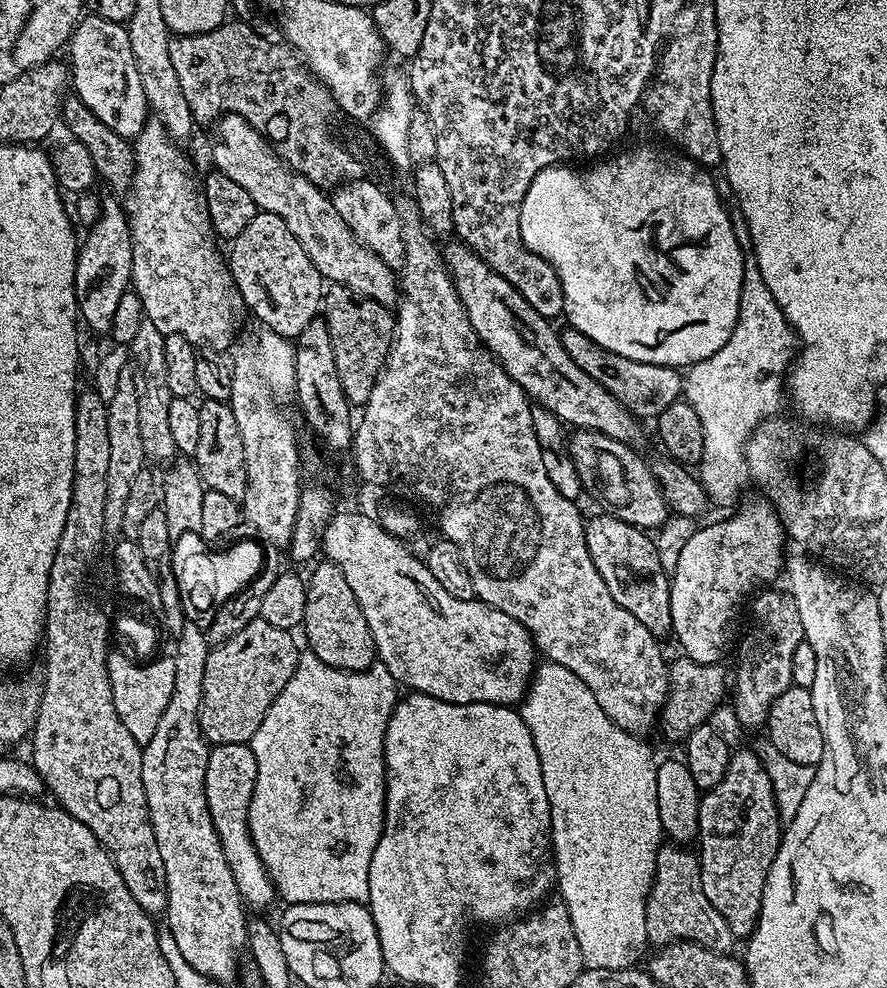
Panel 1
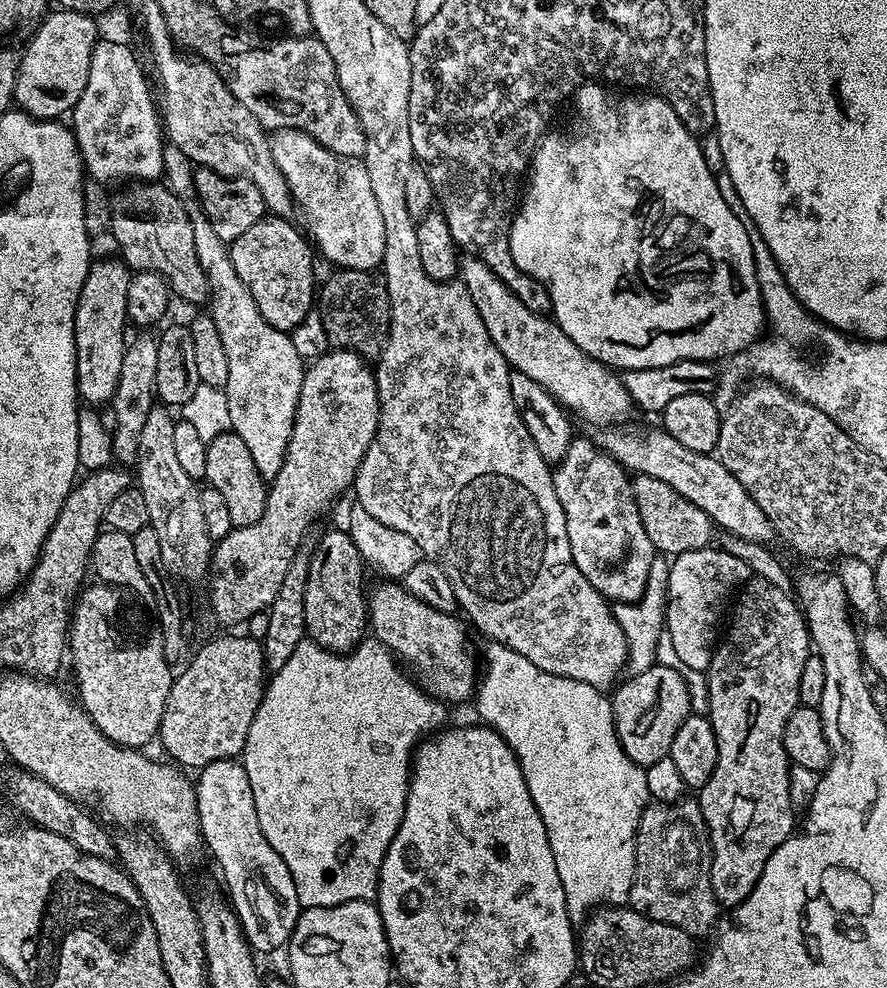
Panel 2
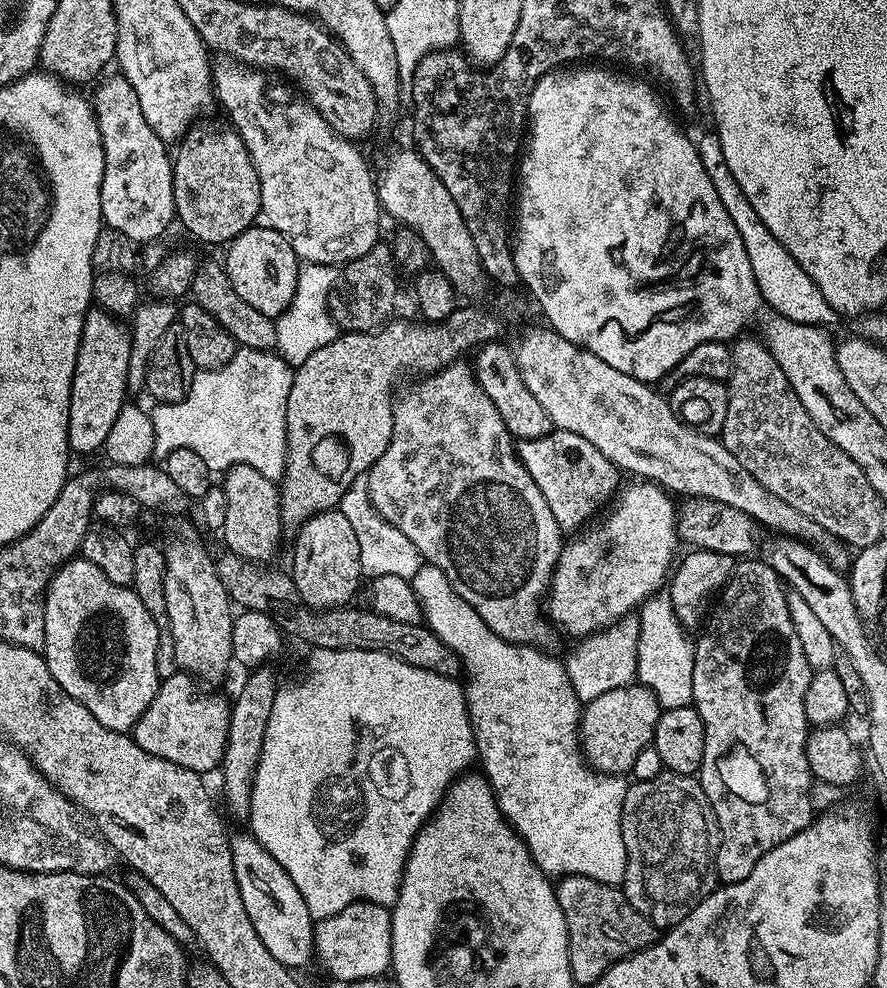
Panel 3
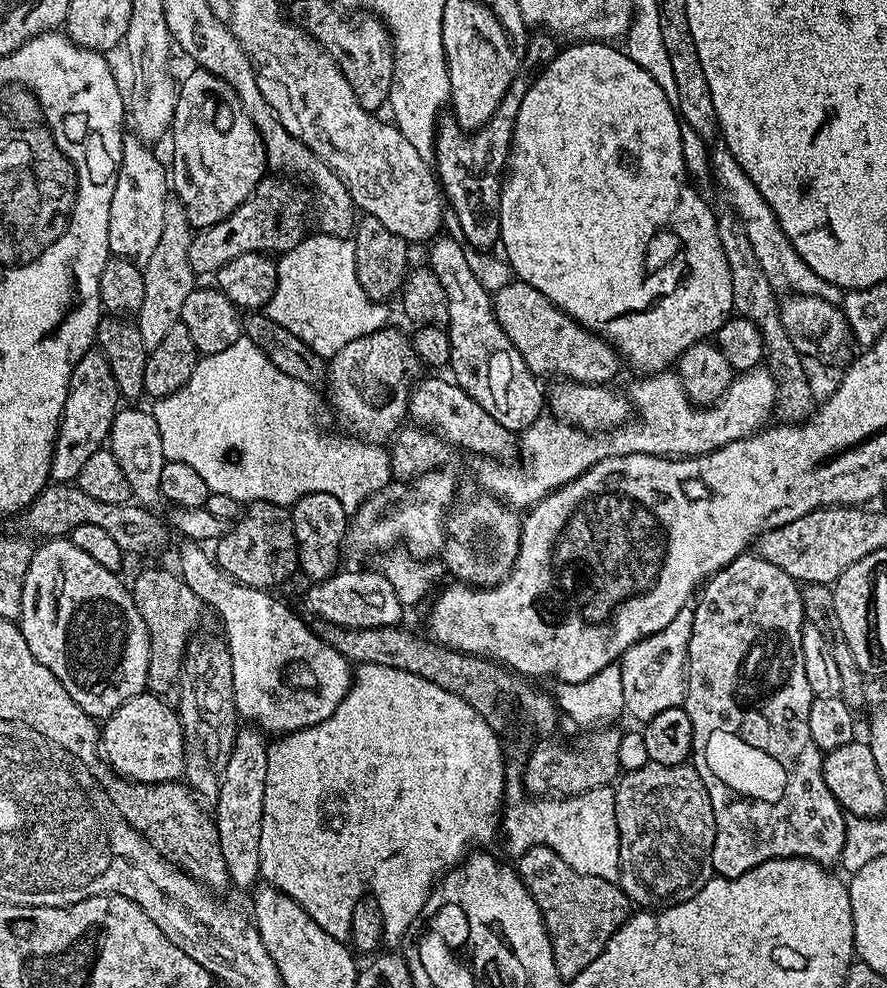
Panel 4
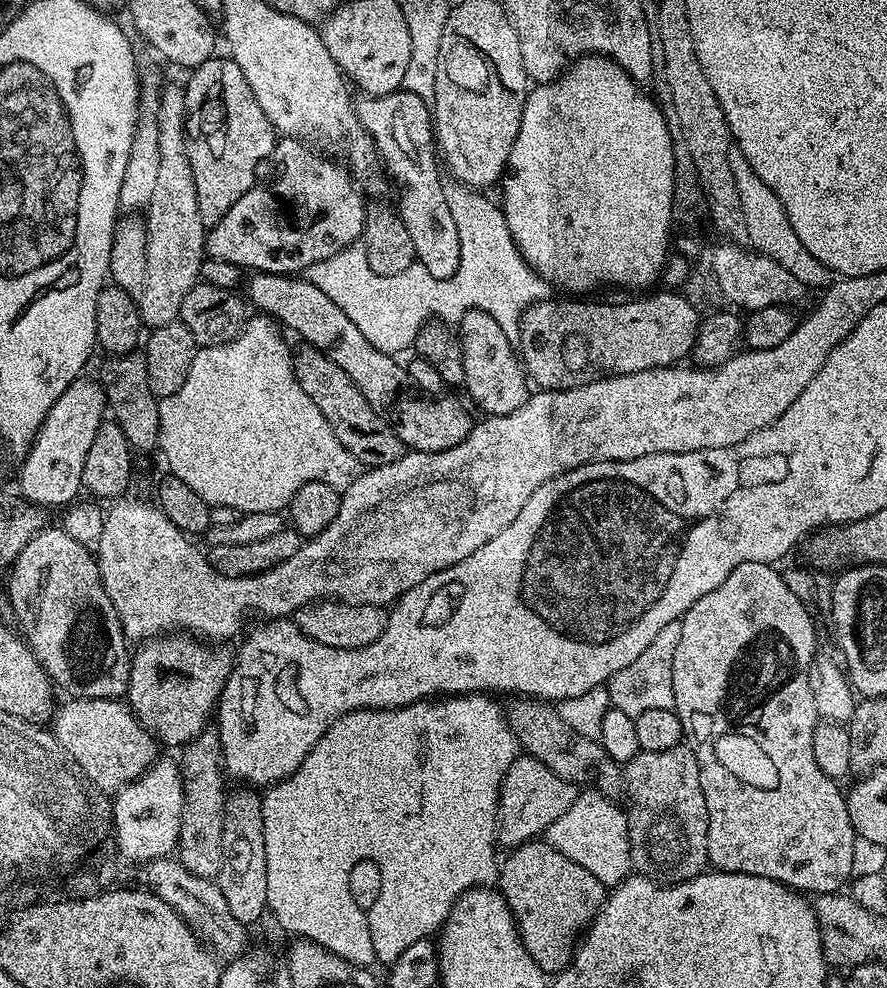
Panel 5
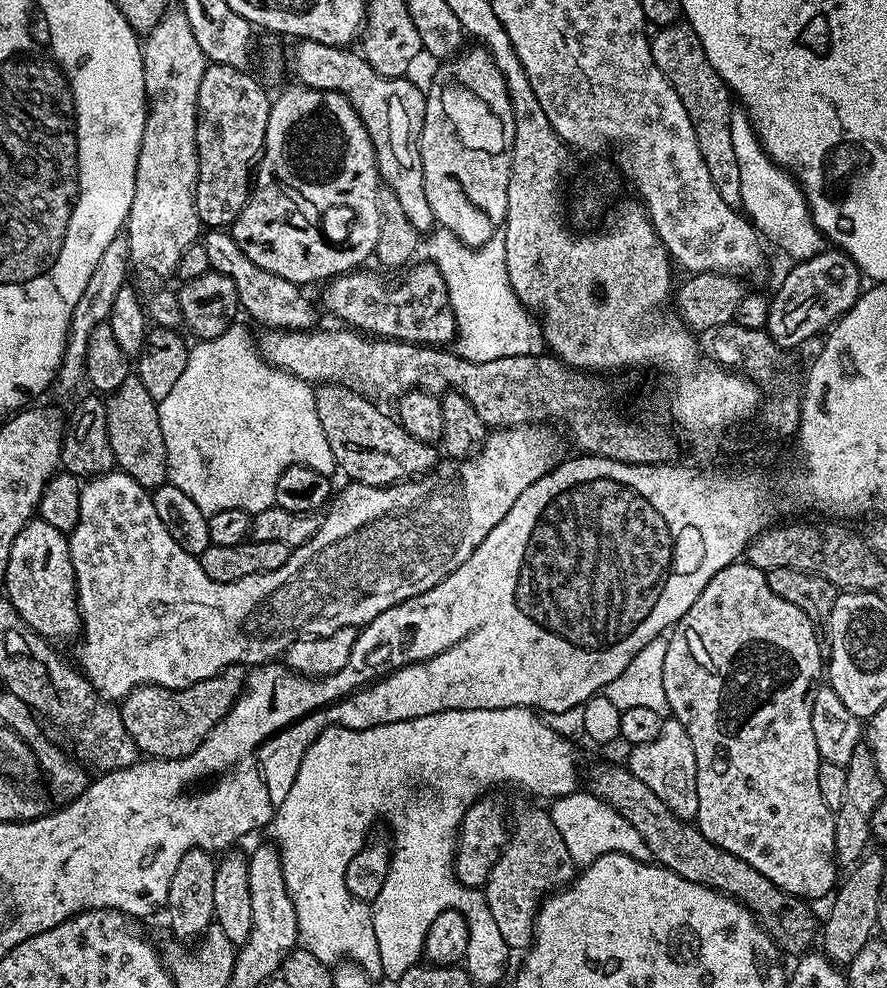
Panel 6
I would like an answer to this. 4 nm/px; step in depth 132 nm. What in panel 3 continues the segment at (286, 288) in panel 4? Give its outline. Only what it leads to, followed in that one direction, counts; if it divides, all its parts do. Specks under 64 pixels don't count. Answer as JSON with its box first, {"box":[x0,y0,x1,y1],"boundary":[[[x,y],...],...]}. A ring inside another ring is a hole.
{"box":[275,263,338,370],"boundary":[[[301,263],[298,274],[298,286],[294,290],[294,298],[290,306],[281,316],[275,317],[276,321],[276,346],[275,351],[295,370],[314,354],[314,350],[322,350],[338,334],[336,324],[328,313],[328,296],[335,288],[338,272],[331,264]]]}

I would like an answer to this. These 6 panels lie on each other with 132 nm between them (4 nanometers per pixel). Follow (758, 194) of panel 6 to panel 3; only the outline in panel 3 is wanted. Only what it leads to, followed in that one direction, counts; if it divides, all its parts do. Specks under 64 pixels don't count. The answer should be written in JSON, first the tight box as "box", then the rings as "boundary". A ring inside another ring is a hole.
{"box":[695,130,834,326],"boundary":[[[708,130],[701,140],[695,141],[695,145],[702,158],[702,166],[706,166],[706,174],[710,174],[710,182],[714,182],[714,190],[718,190],[722,206],[726,206],[726,214],[730,214],[734,226],[738,226],[738,234],[742,234],[742,246],[746,246],[750,270],[754,270],[754,282],[760,291],[761,301],[780,316],[790,318],[790,322],[828,326],[834,319],[830,302],[822,298],[822,290],[818,290],[814,278],[810,278],[810,274],[806,274],[806,270],[794,262],[786,246],[782,246],[782,242],[778,242],[778,238],[774,238],[774,234],[762,226],[762,218],[754,214],[754,206],[750,206],[746,194],[742,194],[742,186],[738,186],[734,174],[730,174],[730,166],[726,166],[726,154],[722,154],[718,133]]]}

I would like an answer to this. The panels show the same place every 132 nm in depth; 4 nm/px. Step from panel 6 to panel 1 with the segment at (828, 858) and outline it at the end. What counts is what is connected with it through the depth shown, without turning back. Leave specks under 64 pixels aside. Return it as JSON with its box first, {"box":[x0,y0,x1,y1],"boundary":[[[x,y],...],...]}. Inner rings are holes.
{"box":[698,590,805,938],"boundary":[[[772,590],[755,593],[751,601],[752,625],[744,637],[739,637],[738,647],[734,652],[736,676],[734,672],[734,679],[730,684],[730,705],[743,727],[748,730],[763,729],[767,725],[768,711],[774,698],[793,687],[790,662],[794,659],[794,646],[805,643],[796,599],[784,590],[768,591]],[[751,747],[743,748],[729,755],[728,769],[722,782],[701,795],[698,833],[702,891],[706,898],[710,898],[710,906],[726,918],[726,926],[730,926],[736,938],[747,938],[756,928],[766,878],[778,854],[782,835],[770,778],[757,753]]]}

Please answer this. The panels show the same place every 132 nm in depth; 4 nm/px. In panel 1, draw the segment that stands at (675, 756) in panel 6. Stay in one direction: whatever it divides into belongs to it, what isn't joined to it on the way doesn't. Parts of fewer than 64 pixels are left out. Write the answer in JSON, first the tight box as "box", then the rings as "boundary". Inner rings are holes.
{"box":[646,842,734,953],"boundary":[[[671,842],[665,843],[656,855],[656,877],[646,902],[646,934],[648,944],[663,946],[677,940],[692,940],[715,952],[731,953],[734,937],[726,918],[710,906],[710,898],[702,891],[700,861],[695,851]]]}

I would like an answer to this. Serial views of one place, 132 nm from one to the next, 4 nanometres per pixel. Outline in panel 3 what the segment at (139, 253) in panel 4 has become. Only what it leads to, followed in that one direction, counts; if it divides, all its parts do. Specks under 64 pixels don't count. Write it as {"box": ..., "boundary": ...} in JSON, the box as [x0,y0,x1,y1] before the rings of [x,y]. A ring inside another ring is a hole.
{"box":[91,75,176,246],"boundary":[[[115,75],[109,80],[101,79],[95,85],[96,96],[91,97],[92,109],[96,112],[98,130],[102,134],[104,147],[100,214],[107,227],[126,234],[126,238],[130,238],[137,246],[144,246],[151,240],[158,239],[171,224],[174,224],[176,207],[172,189],[172,160],[170,152],[164,149],[167,148],[165,141],[160,140],[158,134],[154,134],[154,130],[150,130],[150,125],[142,114],[142,105],[138,102],[138,94],[134,94],[134,86],[130,86],[124,75]]]}

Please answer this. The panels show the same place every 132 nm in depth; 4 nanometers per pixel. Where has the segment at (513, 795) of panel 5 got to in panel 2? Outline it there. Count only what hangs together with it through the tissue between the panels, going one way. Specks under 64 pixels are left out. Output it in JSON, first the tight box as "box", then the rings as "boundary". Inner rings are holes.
{"box":[610,663,692,770],"boundary":[[[654,663],[627,678],[629,680],[625,679],[610,696],[614,726],[622,742],[622,750],[626,750],[634,763],[647,770],[651,764],[662,762],[662,758],[668,756],[674,734],[678,734],[678,726],[682,726],[692,712],[690,690],[684,681],[684,672],[665,664]]]}

